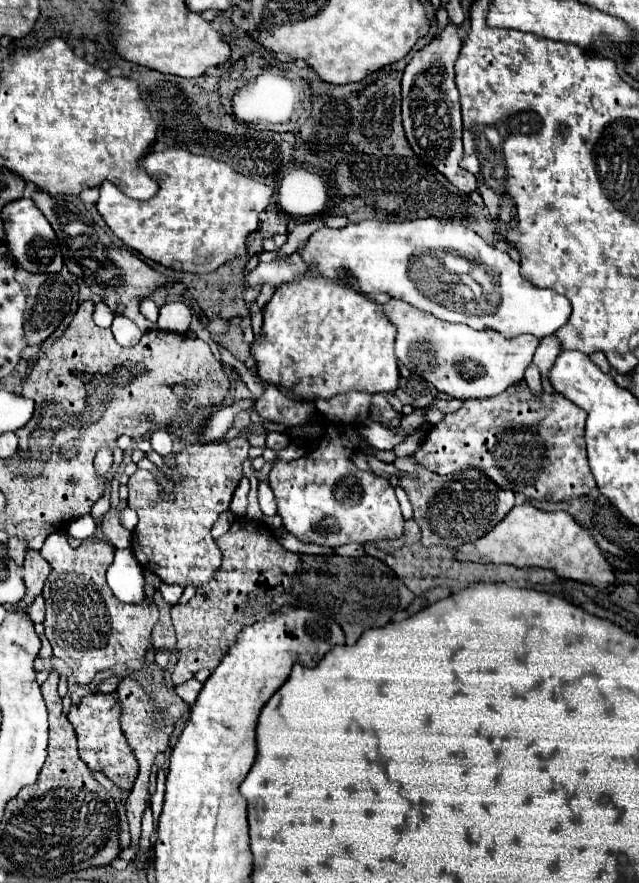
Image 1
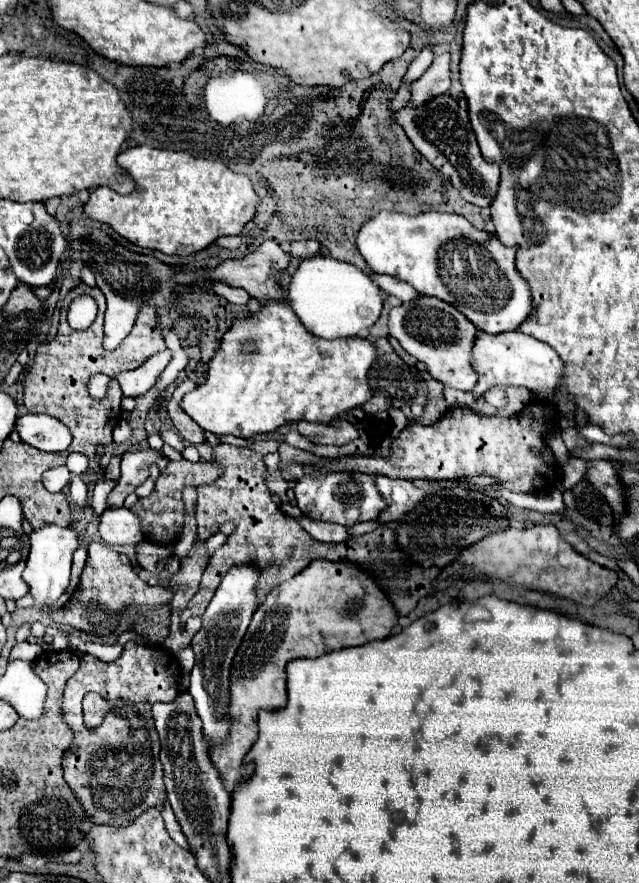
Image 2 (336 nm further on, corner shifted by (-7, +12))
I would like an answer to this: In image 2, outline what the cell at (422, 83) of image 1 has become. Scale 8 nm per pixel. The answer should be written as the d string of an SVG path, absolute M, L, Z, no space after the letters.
M440 94L418 108L406 104L404 108L400 108L400 112L394 114L394 118L406 130L406 136L412 140L416 150L452 182L452 186L462 194L466 202L482 208L490 206L498 188L500 168L498 164L490 164L482 158L468 120L468 112L460 104L460 100L448 94Z

